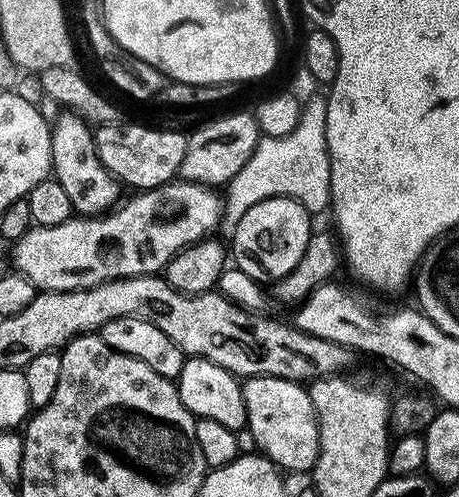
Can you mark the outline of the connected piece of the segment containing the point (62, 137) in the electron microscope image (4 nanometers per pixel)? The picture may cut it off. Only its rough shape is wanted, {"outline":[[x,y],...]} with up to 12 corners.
{"outline":[[54,122],[52,169],[77,215],[121,205],[122,184],[102,164],[94,130]]}

